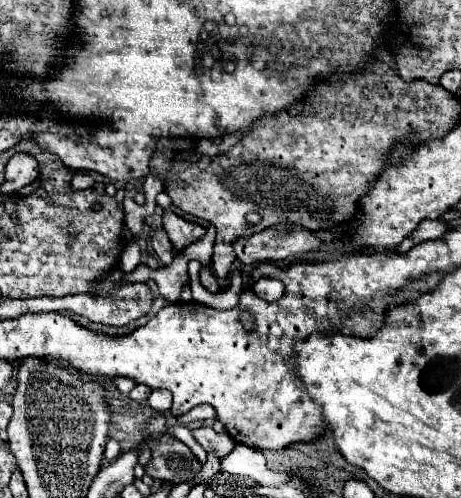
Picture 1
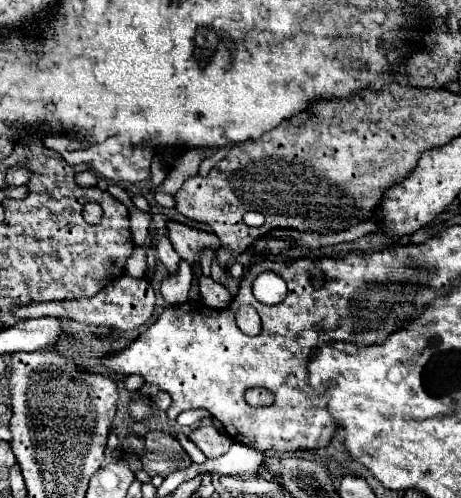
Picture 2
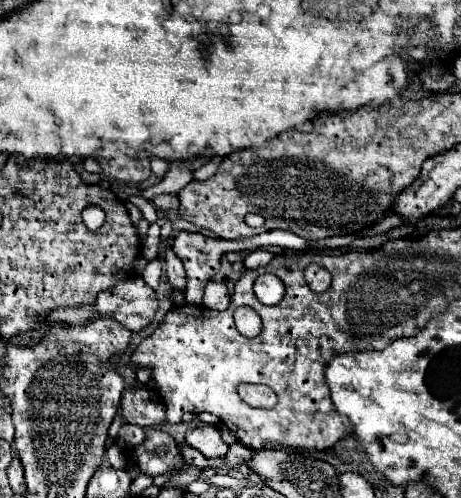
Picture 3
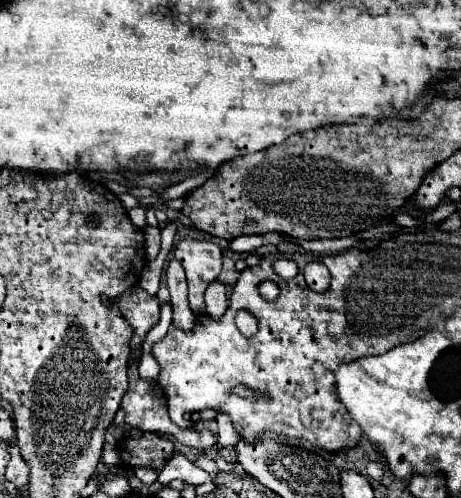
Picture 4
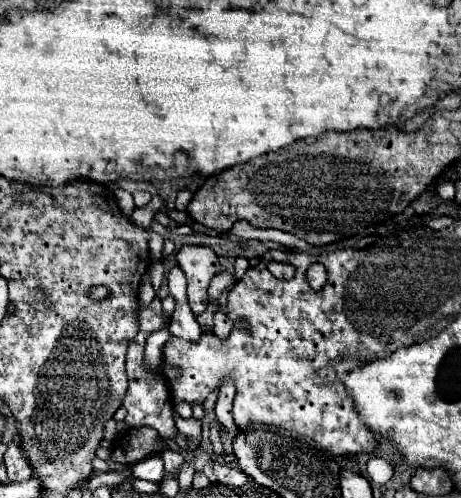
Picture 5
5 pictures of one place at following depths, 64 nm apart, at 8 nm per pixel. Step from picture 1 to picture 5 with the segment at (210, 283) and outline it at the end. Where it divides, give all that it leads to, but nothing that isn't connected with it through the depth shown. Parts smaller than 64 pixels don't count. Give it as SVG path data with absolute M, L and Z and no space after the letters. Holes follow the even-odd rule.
M226 271L221 272L213 277L208 288L208 300L214 302L214 300L220 300L223 291L227 286L233 283L234 275ZM218 306L218 310L214 312L214 330L216 330L216 336L226 336L232 326L234 326L234 322L230 322L228 316L222 312L222 306Z

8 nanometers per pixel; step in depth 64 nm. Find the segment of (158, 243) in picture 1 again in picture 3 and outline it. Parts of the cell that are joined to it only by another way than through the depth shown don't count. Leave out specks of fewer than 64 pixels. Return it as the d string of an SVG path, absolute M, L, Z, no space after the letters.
M168 246L164 248L164 266L166 266L166 274L168 274L168 280L174 288L186 288L186 272L184 272L184 266L182 266L182 260L174 254L174 250Z

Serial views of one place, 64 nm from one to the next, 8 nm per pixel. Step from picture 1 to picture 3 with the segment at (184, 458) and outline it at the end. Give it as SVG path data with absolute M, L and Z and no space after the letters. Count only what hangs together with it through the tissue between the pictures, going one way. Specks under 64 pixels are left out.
M154 428L146 432L146 440L142 444L130 450L130 456L138 464L138 468L148 476L170 474L184 466L184 458L174 438Z

